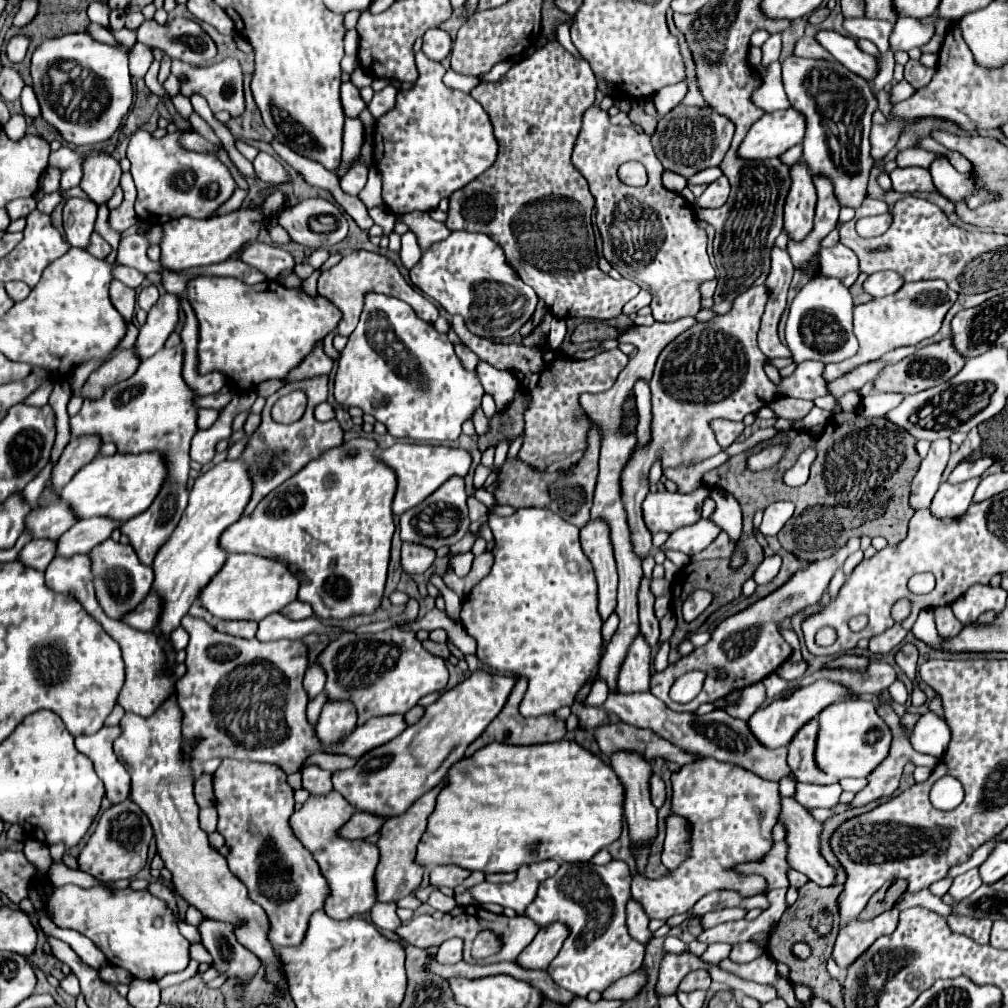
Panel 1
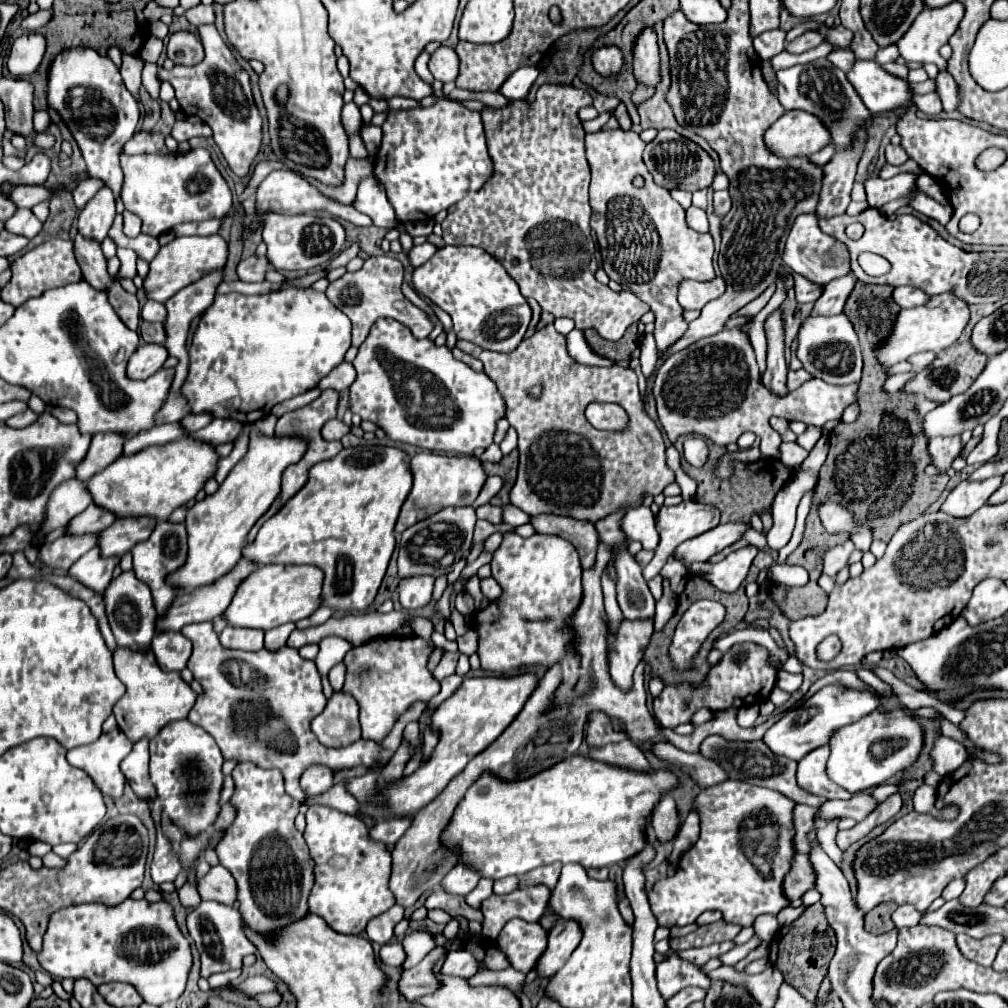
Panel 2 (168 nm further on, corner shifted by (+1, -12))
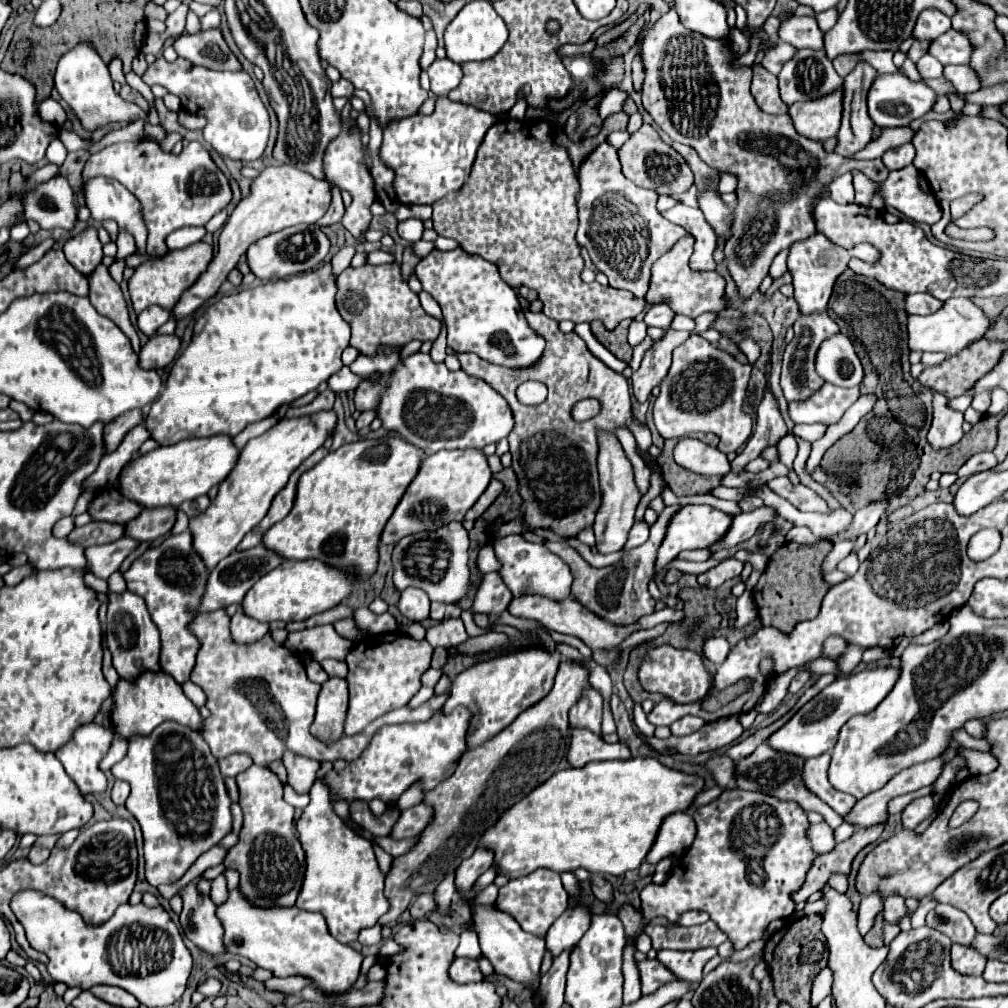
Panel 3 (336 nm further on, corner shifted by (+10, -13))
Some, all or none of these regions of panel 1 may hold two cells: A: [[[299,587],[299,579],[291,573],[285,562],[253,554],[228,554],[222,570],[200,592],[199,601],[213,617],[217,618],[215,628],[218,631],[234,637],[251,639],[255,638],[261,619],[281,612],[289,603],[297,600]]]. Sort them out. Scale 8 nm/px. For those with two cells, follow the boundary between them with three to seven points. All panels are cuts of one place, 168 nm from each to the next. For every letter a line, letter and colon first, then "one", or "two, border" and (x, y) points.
A: two, border (218, 620), (249, 619), (257, 622)

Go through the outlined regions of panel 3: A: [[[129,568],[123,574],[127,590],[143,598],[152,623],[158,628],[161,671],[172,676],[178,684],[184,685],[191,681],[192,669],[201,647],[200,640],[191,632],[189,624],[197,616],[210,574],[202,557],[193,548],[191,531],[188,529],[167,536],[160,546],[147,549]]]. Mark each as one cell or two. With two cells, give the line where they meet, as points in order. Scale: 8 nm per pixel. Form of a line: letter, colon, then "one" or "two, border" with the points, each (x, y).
A: one

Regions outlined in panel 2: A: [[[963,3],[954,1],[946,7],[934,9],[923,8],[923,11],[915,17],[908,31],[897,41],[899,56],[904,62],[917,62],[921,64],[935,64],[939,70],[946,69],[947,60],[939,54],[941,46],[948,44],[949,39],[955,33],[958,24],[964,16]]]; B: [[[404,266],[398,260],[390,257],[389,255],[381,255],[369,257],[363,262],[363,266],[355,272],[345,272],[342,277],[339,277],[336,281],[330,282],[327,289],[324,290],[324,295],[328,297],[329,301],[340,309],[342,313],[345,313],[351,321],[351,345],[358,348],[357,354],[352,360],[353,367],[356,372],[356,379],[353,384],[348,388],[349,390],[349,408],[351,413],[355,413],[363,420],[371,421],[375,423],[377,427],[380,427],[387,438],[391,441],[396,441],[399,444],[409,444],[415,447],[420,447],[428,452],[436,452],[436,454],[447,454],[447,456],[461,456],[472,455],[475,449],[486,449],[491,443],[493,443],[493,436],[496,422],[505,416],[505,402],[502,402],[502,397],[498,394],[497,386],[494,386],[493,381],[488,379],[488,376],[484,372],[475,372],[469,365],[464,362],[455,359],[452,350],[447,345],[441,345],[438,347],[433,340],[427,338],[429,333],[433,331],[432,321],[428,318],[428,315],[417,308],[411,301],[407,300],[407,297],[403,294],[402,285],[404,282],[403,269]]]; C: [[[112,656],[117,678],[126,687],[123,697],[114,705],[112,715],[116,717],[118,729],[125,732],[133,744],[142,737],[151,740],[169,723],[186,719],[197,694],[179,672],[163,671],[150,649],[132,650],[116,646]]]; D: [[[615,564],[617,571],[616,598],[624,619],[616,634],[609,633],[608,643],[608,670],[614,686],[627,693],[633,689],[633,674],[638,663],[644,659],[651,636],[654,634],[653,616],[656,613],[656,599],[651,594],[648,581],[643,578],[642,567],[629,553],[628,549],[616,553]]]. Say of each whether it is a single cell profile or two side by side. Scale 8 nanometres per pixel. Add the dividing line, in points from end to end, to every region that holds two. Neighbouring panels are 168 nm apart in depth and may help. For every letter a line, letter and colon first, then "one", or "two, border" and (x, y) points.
A: one
B: two, border (426, 338), (417, 338), (402, 322), (389, 316), (381, 316), (370, 327), (359, 347)
C: one
D: two, border (624, 619), (638, 619), (651, 619)

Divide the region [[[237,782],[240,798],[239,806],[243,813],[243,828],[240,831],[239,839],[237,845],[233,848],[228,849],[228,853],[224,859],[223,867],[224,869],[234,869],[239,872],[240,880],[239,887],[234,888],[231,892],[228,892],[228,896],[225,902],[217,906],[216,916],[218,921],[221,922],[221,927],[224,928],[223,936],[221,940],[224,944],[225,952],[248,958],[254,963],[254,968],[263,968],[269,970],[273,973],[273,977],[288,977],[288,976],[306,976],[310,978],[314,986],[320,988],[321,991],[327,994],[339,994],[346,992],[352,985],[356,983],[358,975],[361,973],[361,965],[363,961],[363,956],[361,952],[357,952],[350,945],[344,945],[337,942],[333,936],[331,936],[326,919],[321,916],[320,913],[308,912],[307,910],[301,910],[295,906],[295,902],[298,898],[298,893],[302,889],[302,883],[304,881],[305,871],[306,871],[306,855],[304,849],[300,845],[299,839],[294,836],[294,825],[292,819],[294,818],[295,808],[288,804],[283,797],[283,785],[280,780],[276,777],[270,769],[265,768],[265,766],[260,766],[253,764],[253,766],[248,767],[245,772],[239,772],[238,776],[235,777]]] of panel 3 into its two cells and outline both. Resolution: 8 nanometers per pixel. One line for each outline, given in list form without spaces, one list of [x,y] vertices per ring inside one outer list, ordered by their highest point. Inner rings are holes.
[[[253,764],[253,766],[248,767],[245,772],[239,772],[238,776],[235,777],[235,780],[237,782],[240,793],[239,806],[241,806],[241,810],[243,813],[243,828],[242,831],[240,831],[237,845],[235,845],[233,848],[228,849],[228,853],[224,859],[223,867],[224,869],[231,868],[239,872],[240,892],[242,892],[242,894],[246,896],[246,898],[248,898],[248,901],[250,901],[252,904],[255,904],[256,907],[272,908],[295,906],[295,902],[298,898],[298,893],[302,889],[302,883],[304,881],[307,865],[304,849],[300,845],[299,839],[294,836],[295,831],[292,819],[294,818],[295,808],[293,808],[293,806],[291,806],[284,800],[283,785],[280,783],[280,780],[278,780],[275,773],[273,773],[270,769],[265,768],[265,766]]]
[[[240,887],[228,892],[225,902],[217,906],[216,916],[224,928],[221,940],[225,952],[248,958],[254,963],[254,968],[263,968],[273,973],[273,977],[306,976],[314,986],[327,994],[346,992],[356,983],[361,973],[363,956],[350,945],[337,942],[331,936],[326,919],[320,913],[301,910],[296,906],[290,907],[256,907],[240,892]]]

